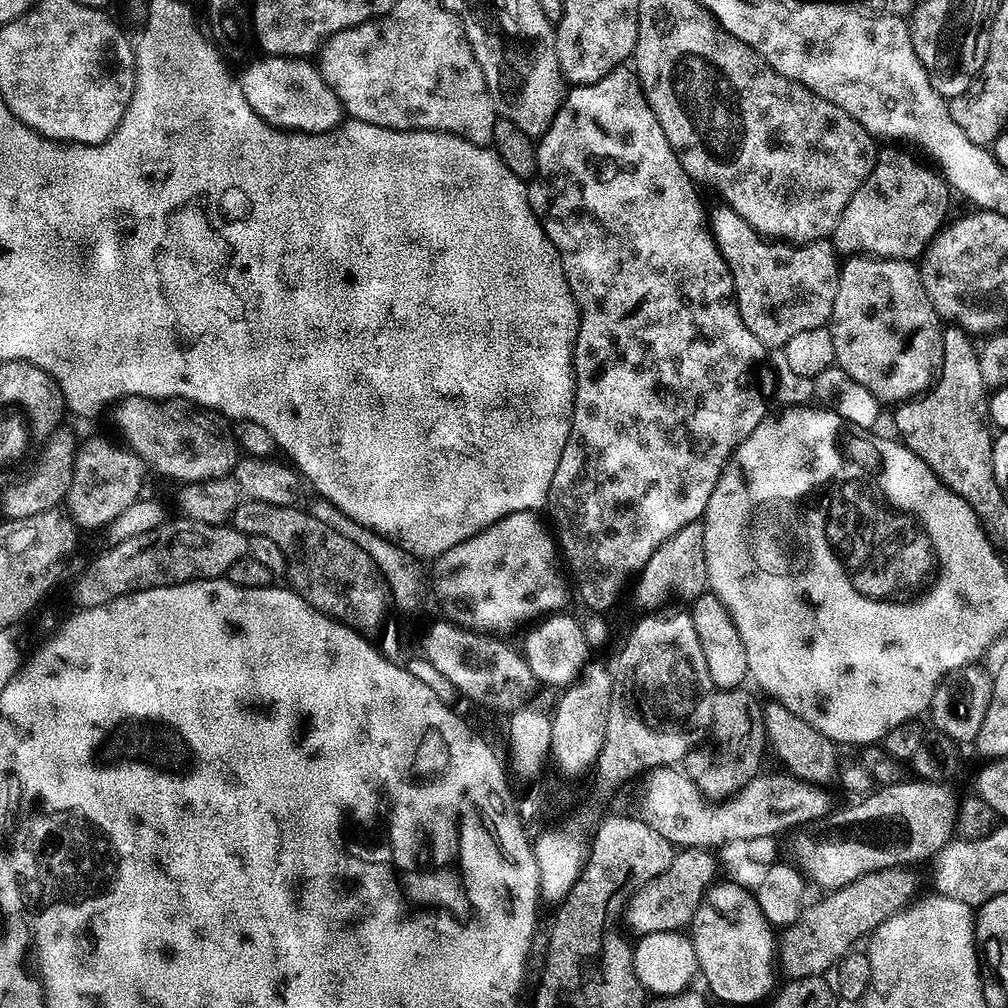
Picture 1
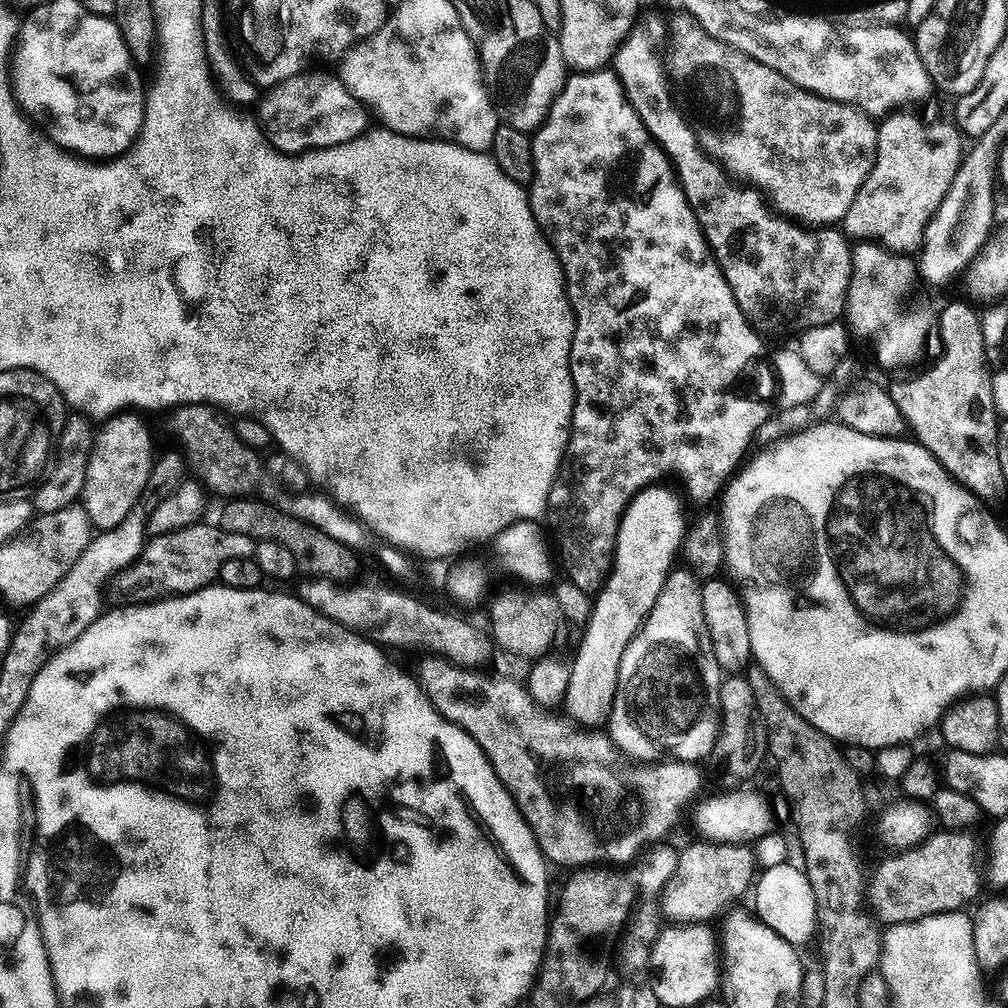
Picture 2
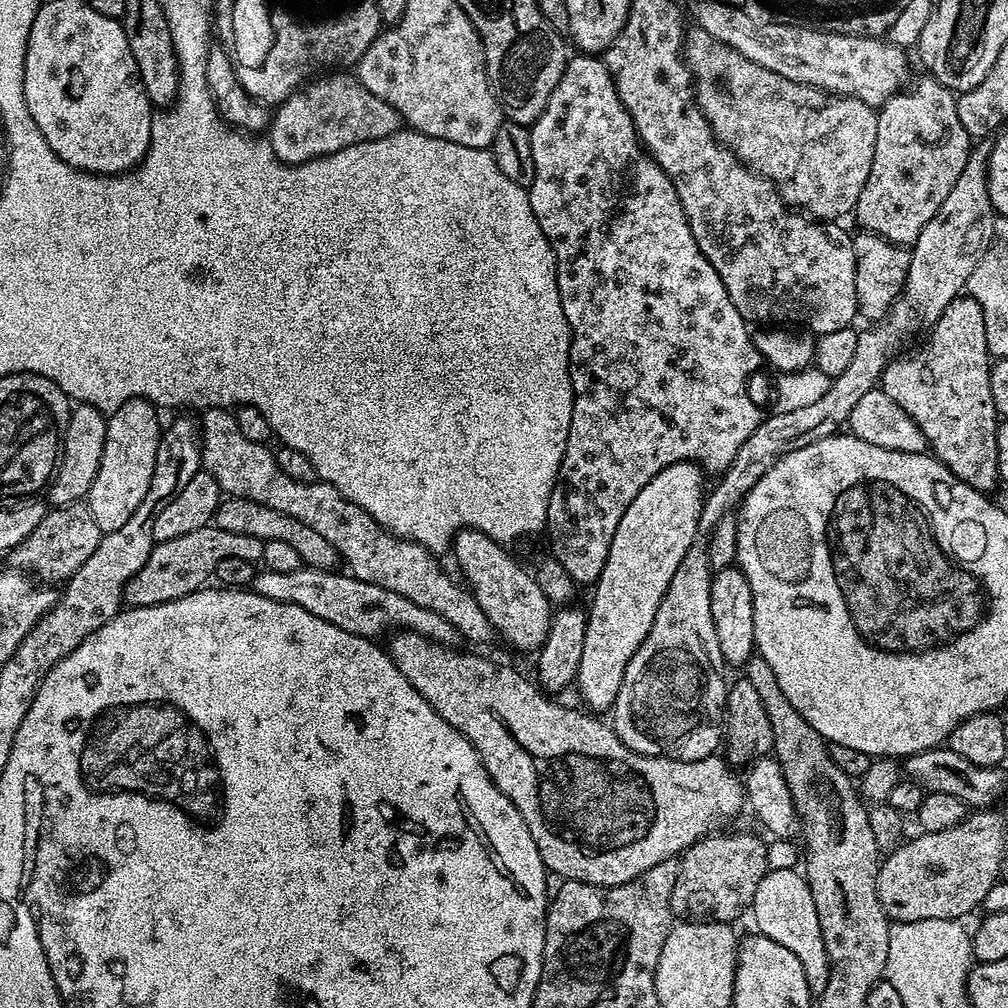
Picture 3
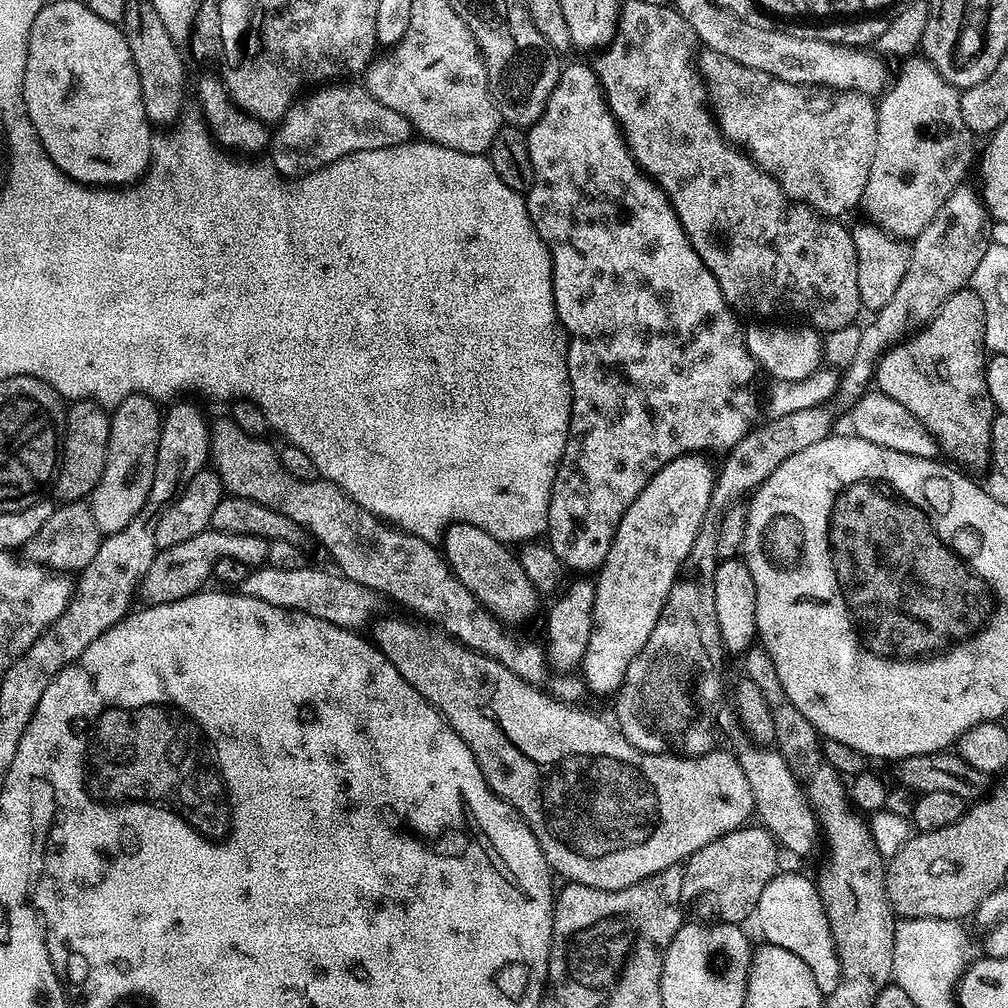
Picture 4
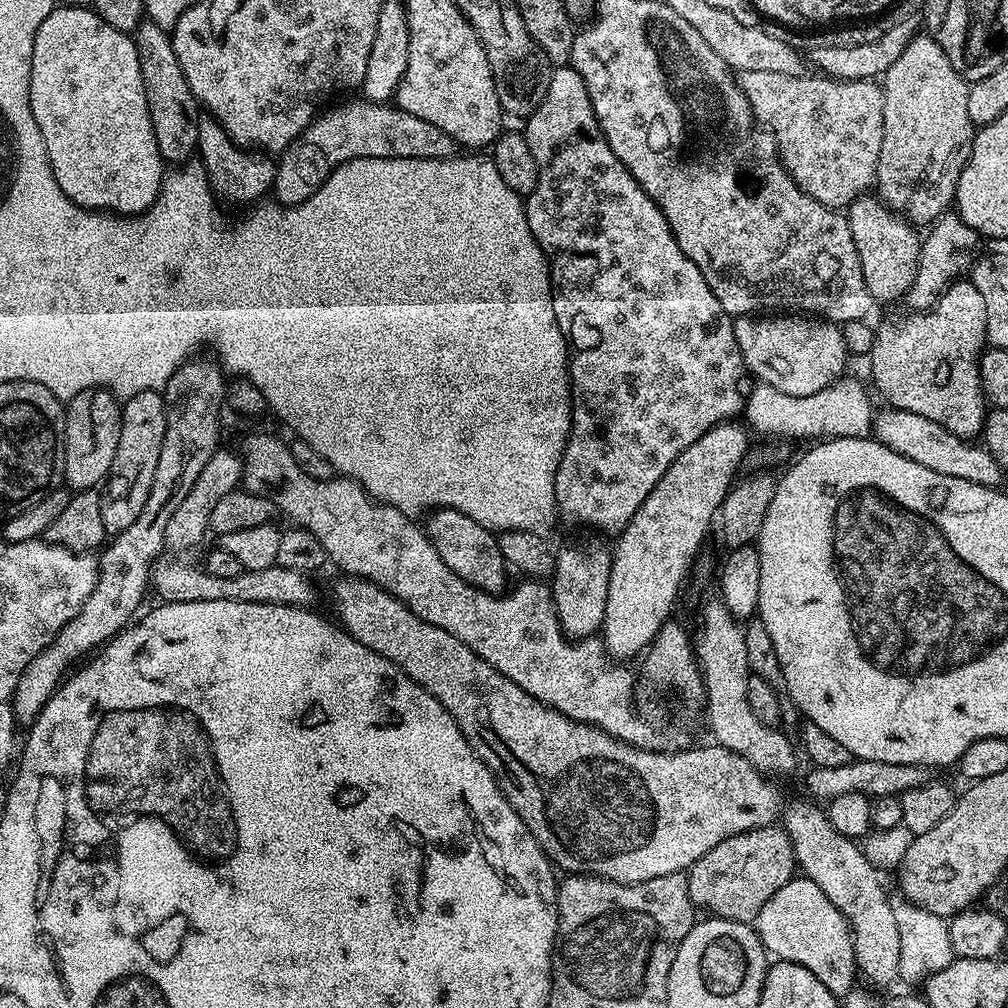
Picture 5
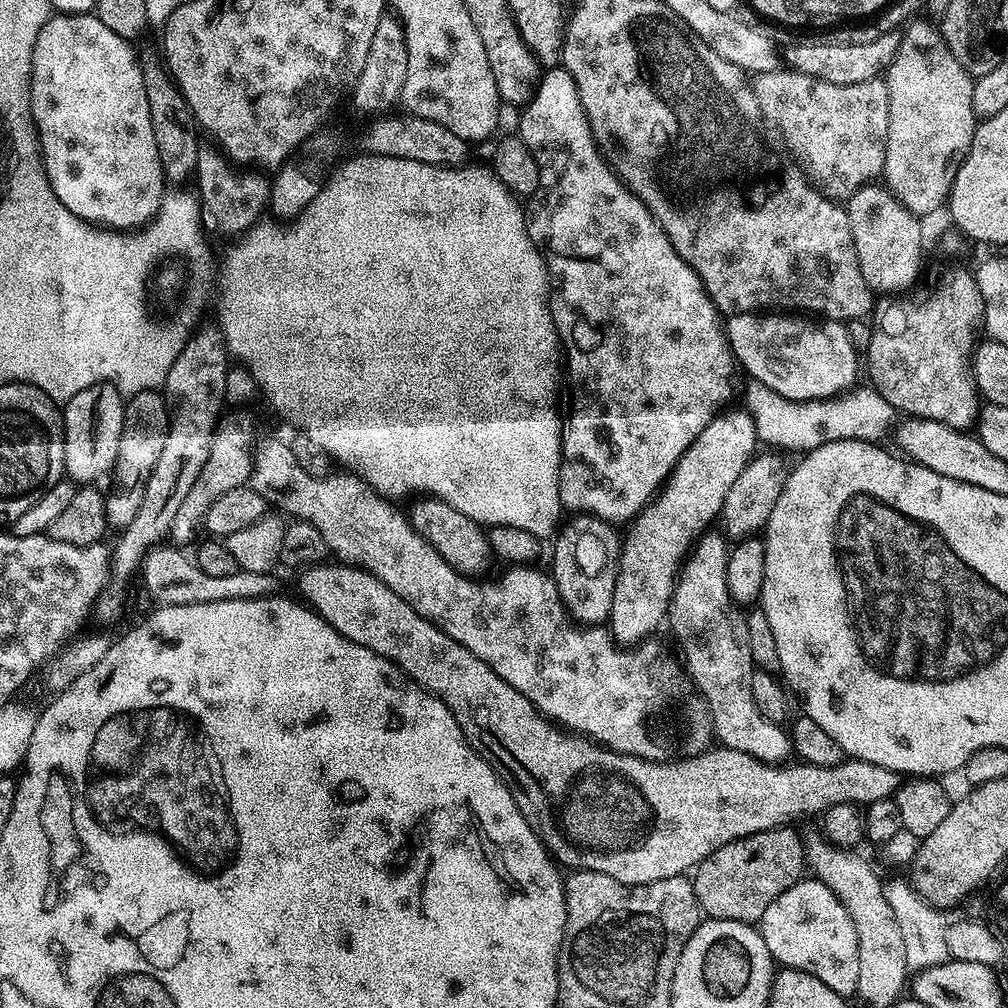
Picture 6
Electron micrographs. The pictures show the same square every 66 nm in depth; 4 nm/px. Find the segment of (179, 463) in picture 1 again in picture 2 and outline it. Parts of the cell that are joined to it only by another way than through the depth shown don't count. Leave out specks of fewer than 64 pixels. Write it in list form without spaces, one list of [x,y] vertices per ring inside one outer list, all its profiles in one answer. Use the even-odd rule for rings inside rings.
[[[189,404],[171,409],[169,416],[172,417],[168,424],[177,442],[184,447],[182,456],[191,475],[209,493],[217,492],[223,498],[244,498],[251,493],[248,491],[260,480],[261,453],[257,449],[247,448],[238,438],[235,427],[227,424],[217,409],[210,404]]]

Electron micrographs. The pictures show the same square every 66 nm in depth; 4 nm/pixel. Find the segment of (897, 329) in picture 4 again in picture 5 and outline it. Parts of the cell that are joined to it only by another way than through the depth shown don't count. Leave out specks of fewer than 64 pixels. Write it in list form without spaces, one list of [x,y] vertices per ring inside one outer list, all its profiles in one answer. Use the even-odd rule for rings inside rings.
[[[949,210],[931,225],[929,236],[923,237],[918,258],[918,270],[909,288],[906,303],[912,312],[926,312],[935,309],[941,294],[951,284],[956,283],[973,267],[978,259],[976,247],[982,243],[981,237],[955,211]]]

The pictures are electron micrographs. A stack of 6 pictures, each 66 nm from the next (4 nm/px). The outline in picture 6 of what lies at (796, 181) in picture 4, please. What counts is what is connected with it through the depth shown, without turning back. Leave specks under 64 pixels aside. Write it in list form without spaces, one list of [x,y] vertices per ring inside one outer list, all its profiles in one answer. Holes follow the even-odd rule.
[[[777,70],[759,73],[752,85],[765,116],[797,149],[800,147],[804,151],[809,164],[807,167],[816,171],[815,179],[830,196],[850,197],[862,185],[873,183],[883,173],[890,126],[890,94],[883,79],[854,82],[854,86],[838,86],[834,82],[810,78],[810,74]]]

